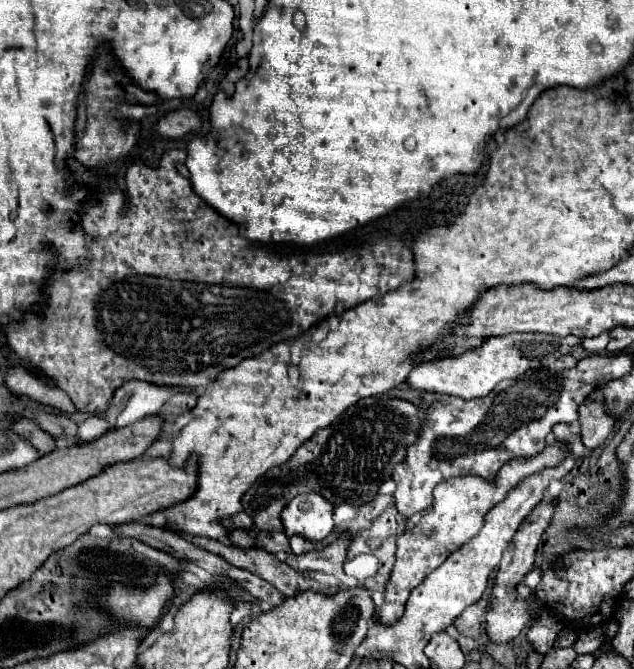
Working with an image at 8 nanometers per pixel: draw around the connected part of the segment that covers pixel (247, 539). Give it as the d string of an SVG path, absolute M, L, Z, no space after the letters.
M238 529L230 535L230 541L234 541L234 547L252 547L254 545L254 533Z

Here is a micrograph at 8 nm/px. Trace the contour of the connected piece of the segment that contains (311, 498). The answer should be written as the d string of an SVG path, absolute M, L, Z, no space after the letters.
M318 493L294 497L280 513L284 535L300 535L310 541L326 539L334 529L332 509L334 505Z

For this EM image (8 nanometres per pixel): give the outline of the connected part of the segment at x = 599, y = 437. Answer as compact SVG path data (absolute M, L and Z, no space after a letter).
M582 403L580 407L580 425L582 425L582 443L588 449L600 447L610 435L614 417L606 415L602 403Z

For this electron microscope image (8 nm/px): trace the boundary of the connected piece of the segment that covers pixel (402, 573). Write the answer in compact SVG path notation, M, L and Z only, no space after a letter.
M534 455L534 457L512 459L510 463L506 463L494 483L486 483L486 479L478 479L478 477L454 477L454 479L442 481L434 489L432 511L426 513L416 527L412 527L408 533L398 537L396 563L386 585L386 599L382 609L378 611L378 621L386 625L394 623L402 615L404 603L408 595L412 593L412 589L418 587L428 573L440 567L452 551L456 551L462 543L466 543L466 539L474 537L482 529L484 515L490 511L490 507L502 501L508 489L518 485L522 477L542 471L544 467L552 467L554 463L556 463L556 455Z

